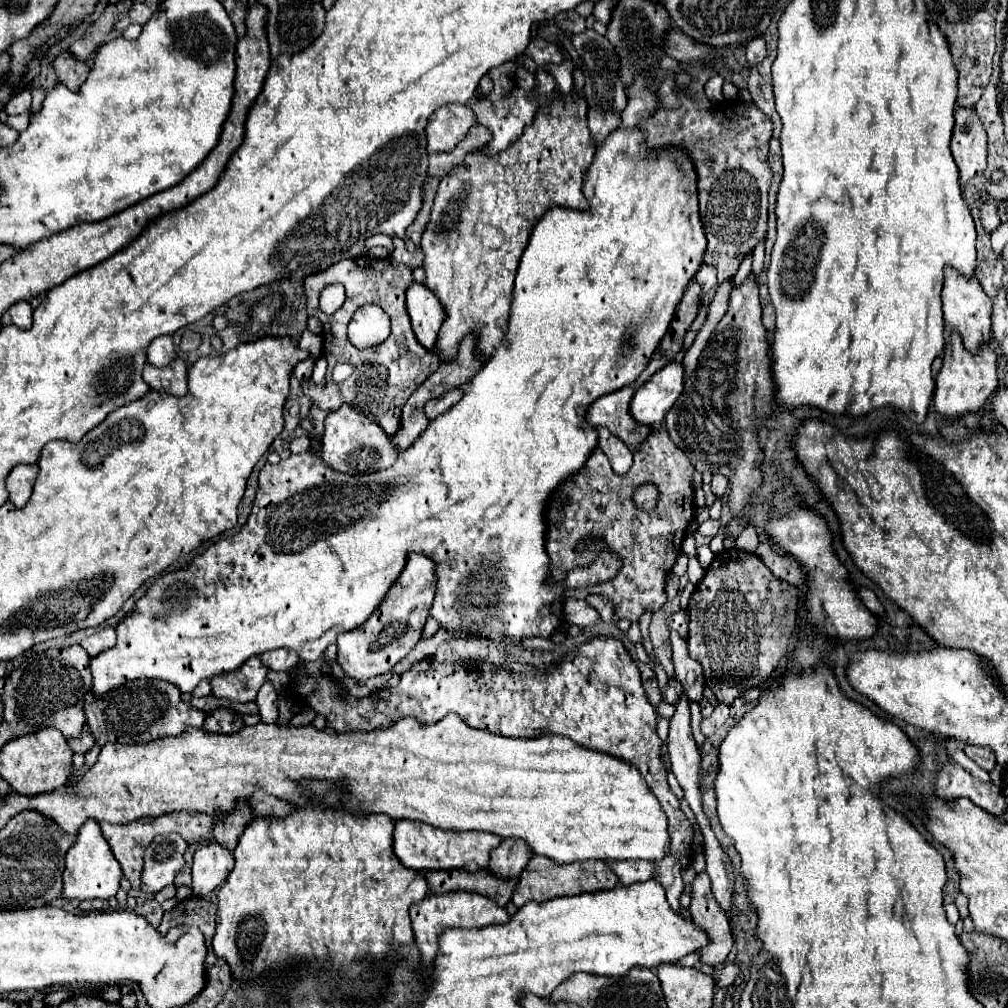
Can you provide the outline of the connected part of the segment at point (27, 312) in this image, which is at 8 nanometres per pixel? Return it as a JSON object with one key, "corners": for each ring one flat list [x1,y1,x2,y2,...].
{"corners":[[19,301,13,307,9,307,1,319,3,325,15,325,19,329,29,329,31,327,31,305,27,301]]}

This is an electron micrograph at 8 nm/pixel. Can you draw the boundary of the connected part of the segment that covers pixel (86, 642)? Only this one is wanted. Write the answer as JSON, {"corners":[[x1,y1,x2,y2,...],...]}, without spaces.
{"corners":[[107,627,107,629,101,629,101,631,93,633,93,635,89,635,87,639,83,639,83,641,81,641,81,647,83,647,89,655,99,655,101,651,113,647,113,643,115,643,115,629]]}

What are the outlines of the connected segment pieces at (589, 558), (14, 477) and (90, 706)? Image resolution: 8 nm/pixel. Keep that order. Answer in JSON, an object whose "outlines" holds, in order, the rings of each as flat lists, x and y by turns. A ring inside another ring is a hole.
{"outlines":[[[665,425,653,431,653,435,639,445,639,453,633,457,633,465,627,475,617,475,609,469,609,459,601,449,595,449,585,467,567,479,547,505,547,555,551,559,553,581,563,581,567,571,577,567,589,567,597,555,595,551,613,551,621,559,621,569,611,583,597,583,585,589,571,589,571,597,585,599,587,595,601,595,615,607,617,619,629,619,637,623,643,613,657,611,665,601,665,579,671,571,675,557,681,553,681,543,687,535,687,525,695,517,693,513,693,479,695,467,687,455,671,441],[653,481,659,491,659,503,653,513,643,513,633,507,633,489],[581,535,597,535,597,545,589,547,585,555,575,553,575,543]],[[17,465,5,479,7,491,9,491,9,501,21,509,33,489,35,483,35,475,37,475,37,467,35,465]],[[139,679,137,683,127,683,125,687,117,687,117,691,109,691,101,699,89,695,85,703,87,725,93,731,95,745,93,751,85,753,85,761,95,761,101,747,105,743,125,741,125,745,145,745,163,737,177,737,187,727,201,727,205,721,205,713,191,707,181,699,181,691,165,681]]]}

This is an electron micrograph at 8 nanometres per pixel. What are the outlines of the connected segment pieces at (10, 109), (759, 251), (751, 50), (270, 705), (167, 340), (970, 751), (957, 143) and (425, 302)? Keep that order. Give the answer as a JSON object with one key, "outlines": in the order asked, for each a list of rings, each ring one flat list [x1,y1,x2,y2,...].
{"outlines":[[[21,89,17,91,9,103,5,105,5,113,7,115,21,115,21,113,29,113,29,105,31,105,31,91,29,89]],[[761,241,755,249,753,249,753,277,757,277,763,269,763,257,765,257,765,243]],[[757,37,747,43,747,61,751,67,759,65,765,59,765,41,763,37]],[[267,681,259,695,257,695,257,705,259,705,259,713,261,713,261,721,263,723,275,723,277,719,277,691,273,689,271,681]],[[161,335,157,339,151,341,151,345,147,347,147,361,153,367,165,367,175,359,175,347,173,347,173,339,171,335]],[[965,747,965,753,967,753,979,767,987,769,989,773,993,771,993,767,995,767,995,755,993,755,991,749,987,749,987,747]],[[957,109,957,113,955,113,951,153,953,153,953,159,955,159,957,167,959,167,961,187,965,187,971,179,983,175,983,171,987,167,987,135,985,135,985,129,981,127,981,121,977,119,973,109]],[[413,281,407,287,407,313,419,343,427,349,433,349,437,331,445,319,445,311,437,297,423,283]]]}

